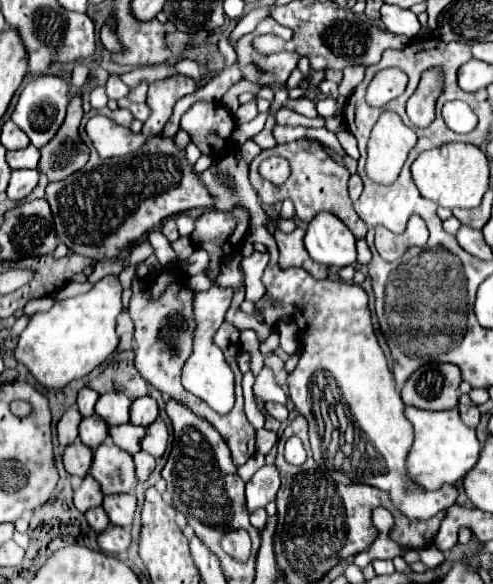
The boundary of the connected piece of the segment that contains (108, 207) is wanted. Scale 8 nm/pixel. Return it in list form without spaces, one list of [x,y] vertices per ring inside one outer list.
[[[161,135],[149,137],[139,151],[123,157],[101,159],[93,153],[83,169],[79,169],[77,173],[73,173],[63,181],[47,185],[47,201],[53,211],[57,237],[73,253],[81,253],[95,259],[119,255],[123,247],[135,245],[135,241],[139,241],[145,233],[149,233],[153,227],[157,227],[163,219],[171,215],[177,215],[195,207],[211,209],[215,205],[215,199],[209,193],[209,189],[201,183],[199,175],[193,173],[193,165],[185,161],[185,149],[179,149],[173,139],[161,137]]]

